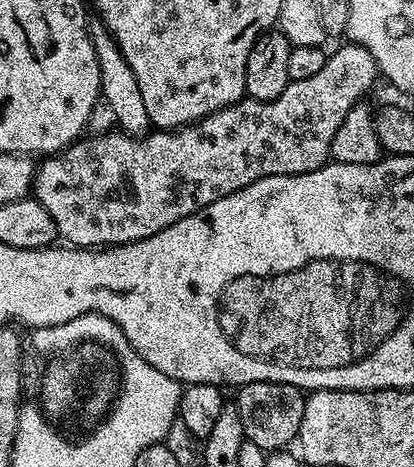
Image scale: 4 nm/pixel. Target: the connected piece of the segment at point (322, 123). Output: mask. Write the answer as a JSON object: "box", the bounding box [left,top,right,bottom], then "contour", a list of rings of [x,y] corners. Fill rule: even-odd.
{"box":[32,44,379,248],"contour":[[[344,44],[338,48],[334,54],[330,53],[325,59],[322,70],[315,72],[315,76],[307,76],[307,80],[292,80],[287,88],[283,88],[283,96],[275,96],[275,100],[270,102],[260,102],[251,97],[244,97],[241,101],[231,104],[222,110],[216,110],[214,114],[208,114],[206,118],[201,118],[198,122],[191,122],[188,126],[178,126],[175,130],[154,129],[143,138],[134,138],[124,132],[110,132],[108,134],[94,134],[92,136],[82,137],[71,146],[66,146],[59,154],[46,157],[45,162],[36,167],[33,175],[32,193],[37,201],[51,212],[51,220],[55,220],[55,228],[58,235],[68,245],[74,248],[108,248],[110,246],[121,246],[125,242],[138,242],[147,236],[155,236],[155,232],[163,232],[163,228],[171,228],[179,220],[191,216],[196,210],[202,210],[207,204],[227,196],[231,192],[239,192],[247,188],[260,178],[267,176],[279,176],[280,174],[302,174],[318,170],[319,167],[326,165],[329,158],[329,149],[331,140],[335,140],[335,132],[339,132],[339,124],[343,124],[343,116],[351,112],[364,98],[365,93],[379,82],[379,71],[377,61],[373,59],[371,52],[362,46]]]}

